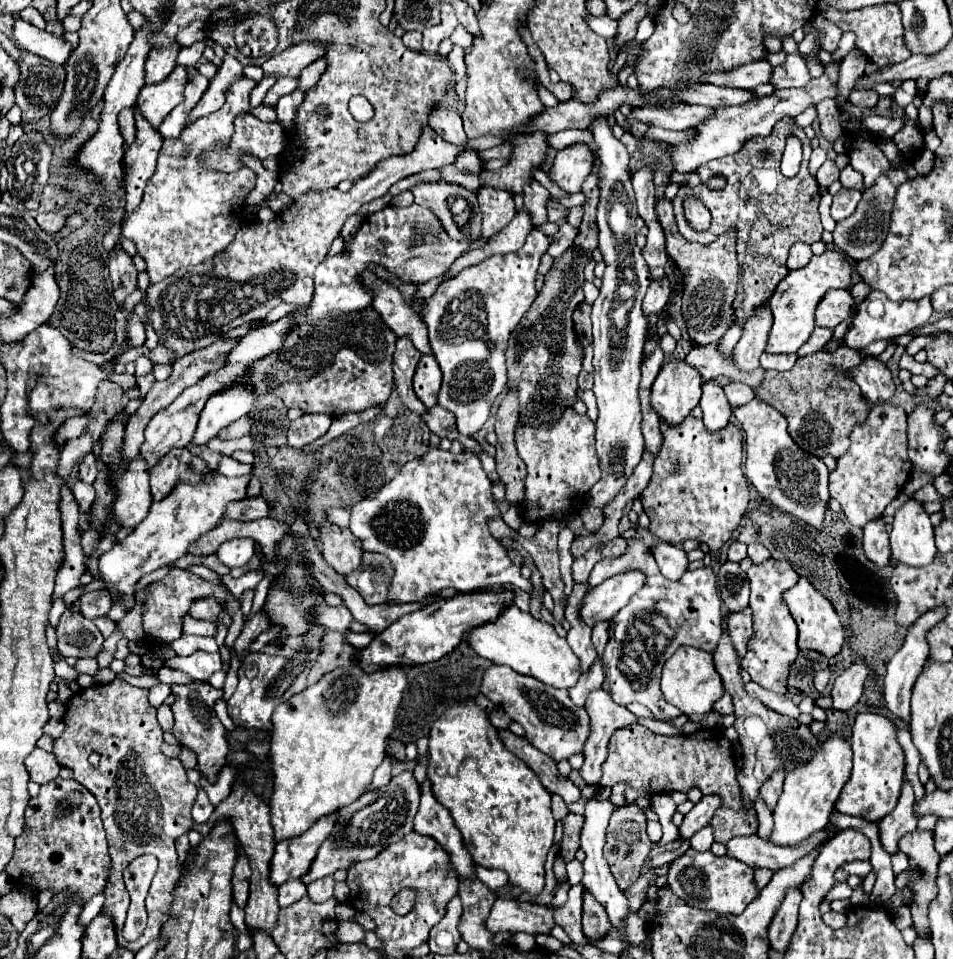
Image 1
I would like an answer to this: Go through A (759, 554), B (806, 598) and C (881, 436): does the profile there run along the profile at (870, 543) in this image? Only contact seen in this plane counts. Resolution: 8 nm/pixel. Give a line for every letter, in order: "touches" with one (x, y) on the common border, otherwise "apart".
A: apart
B: apart
C: touches (871, 520)

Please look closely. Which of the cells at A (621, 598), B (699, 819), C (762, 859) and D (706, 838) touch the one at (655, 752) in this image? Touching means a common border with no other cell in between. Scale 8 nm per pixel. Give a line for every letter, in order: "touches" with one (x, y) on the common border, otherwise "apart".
A: apart
B: touches (719, 806)
C: touches (740, 835)
D: touches (713, 831)

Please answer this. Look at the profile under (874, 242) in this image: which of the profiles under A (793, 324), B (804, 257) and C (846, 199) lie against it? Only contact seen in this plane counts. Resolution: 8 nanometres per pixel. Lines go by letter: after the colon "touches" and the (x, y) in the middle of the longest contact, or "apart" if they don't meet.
A: touches (842, 253)
B: apart
C: touches (855, 208)

